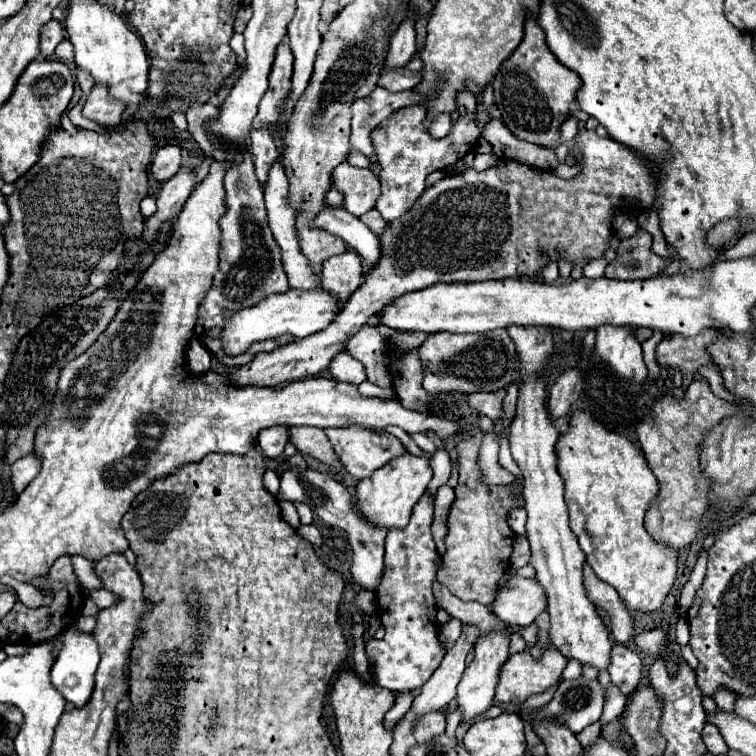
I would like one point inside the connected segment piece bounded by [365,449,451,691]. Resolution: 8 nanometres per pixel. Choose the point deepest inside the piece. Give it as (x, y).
(406, 657)

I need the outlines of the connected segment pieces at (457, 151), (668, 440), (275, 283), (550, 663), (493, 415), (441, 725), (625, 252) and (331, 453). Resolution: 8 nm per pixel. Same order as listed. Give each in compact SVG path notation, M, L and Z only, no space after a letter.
M423 105L403 107L395 111L395 115L389 115L383 123L379 123L379 127L375 127L375 133L371 135L371 139L375 139L375 153L383 167L379 177L381 197L377 201L377 209L387 221L403 217L413 207L415 199L419 199L419 195L425 191L425 177L431 171L455 165L475 147L477 129L473 113L467 113L467 119L459 119L451 133L445 135L443 139L433 139L429 135L429 131L421 125L423 117L425 117Z
M705 379L693 381L681 399L663 397L653 405L651 421L637 425L639 445L645 451L645 459L659 481L659 495L645 517L645 527L649 535L677 553L689 551L697 541L697 531L703 519L703 509L707 507L707 491L713 487L711 477L703 475L699 465L701 445L711 427L719 425L729 415L737 415L739 407L715 397Z
M243 149L243 153L245 153L243 165L227 171L227 177L225 177L227 213L225 217L221 217L221 223L219 223L223 231L221 249L219 249L219 271L215 273L213 285L199 307L199 317L195 323L195 337L227 367L245 365L255 353L275 351L293 340L290 335L283 335L271 341L263 341L263 343L251 345L247 353L239 357L225 357L219 345L219 333L223 327L221 309L251 307L271 293L281 293L289 289L287 275L281 265L279 247L267 225L267 213L263 207L263 187L255 175L255 167L253 167L249 150Z
M555 647L545 649L541 659L535 659L529 651L521 651L517 655L511 655L507 659L507 663L503 665L501 673L499 673L499 687L497 687L497 693L495 693L495 701L499 705L525 703L531 695L539 695L539 693L547 691L549 687L557 685L561 681L561 673L563 673L565 665L567 665L567 659Z
M505 389L493 393L471 393L467 395L467 403L473 409L477 409L481 415L487 415L491 421L501 421L505 417L503 397L505 397Z
M433 711L419 721L415 729L415 739L417 743L429 743L431 739L437 739L443 733L445 733L445 715L441 711Z
M639 229L631 239L623 239L617 257L607 265L605 277L611 279L649 279L669 267L667 257L659 257L651 251L651 237Z
M291 427L291 441L305 455L311 455L311 457L319 459L321 463L335 467L335 469L343 467L343 463L339 463L339 455L335 455L335 449L331 447L331 441L327 441L327 435L323 429Z

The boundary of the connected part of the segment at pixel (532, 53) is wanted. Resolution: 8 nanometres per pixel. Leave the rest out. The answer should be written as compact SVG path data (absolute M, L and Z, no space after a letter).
M531 13L525 19L525 37L513 55L501 65L493 89L497 109L503 115L505 125L523 141L531 141L541 147L559 145L559 127L569 117L575 93L581 87L581 79L575 71L563 67L545 43L545 33L537 25Z

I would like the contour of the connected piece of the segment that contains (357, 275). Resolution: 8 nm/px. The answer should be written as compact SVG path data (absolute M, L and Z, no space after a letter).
M345 251L343 255L325 259L319 279L321 287L337 297L337 311L341 311L347 299L359 289L359 283L363 283L363 267L359 255L355 251Z

